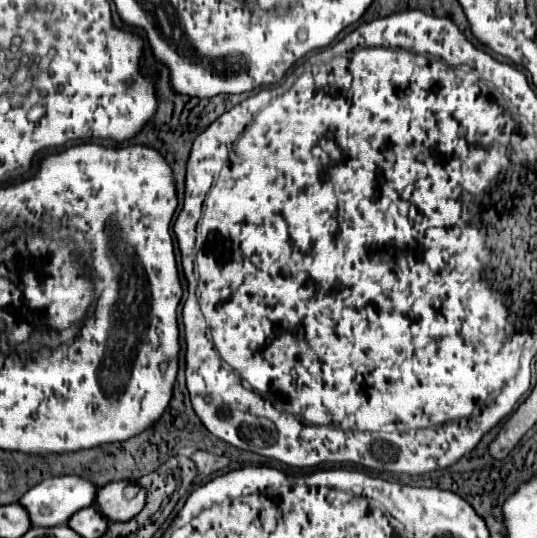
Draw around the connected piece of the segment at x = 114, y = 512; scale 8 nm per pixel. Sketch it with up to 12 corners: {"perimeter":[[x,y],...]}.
{"perimeter":[[128,481],[98,489],[96,505],[110,521],[128,521],[146,505],[146,491],[126,499]]}

